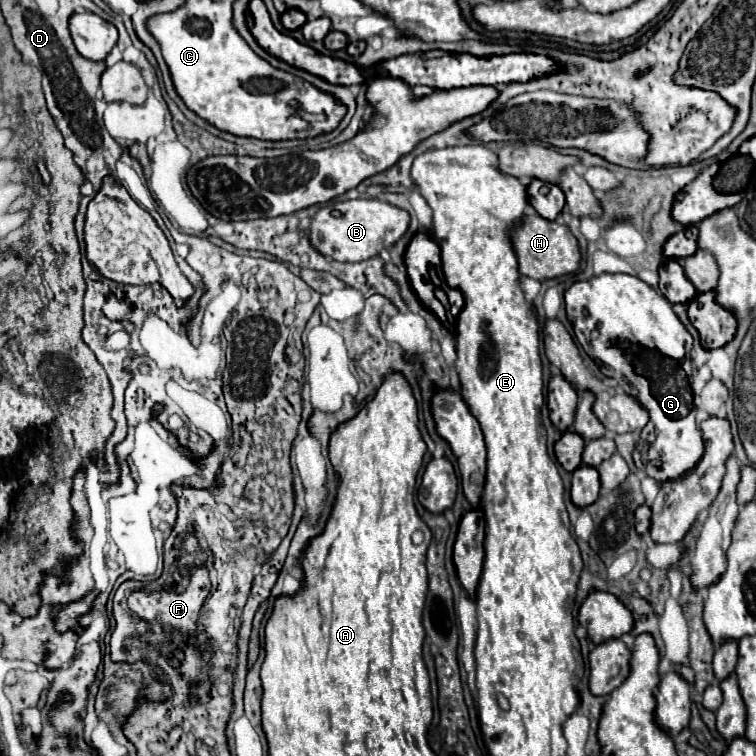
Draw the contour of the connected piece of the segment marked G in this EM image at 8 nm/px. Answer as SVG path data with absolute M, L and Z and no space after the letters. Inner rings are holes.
M601 274L587 282L575 282L565 292L565 310L571 326L575 328L575 336L581 342L583 350L599 362L603 368L601 372L609 378L615 378L619 386L633 398L639 400L639 404L649 412L649 422L641 432L641 438L635 446L633 460L639 470L643 470L649 478L657 482L677 480L685 474L689 474L703 458L705 446L701 438L701 430L695 418L695 406L693 406L693 390L689 384L689 378L679 374L681 360L689 358L693 338L687 332L687 328L681 324L679 316L673 312L673 306L657 294L651 286L647 286L643 280L627 274ZM659 458L663 464L661 468L651 466L651 460Z

